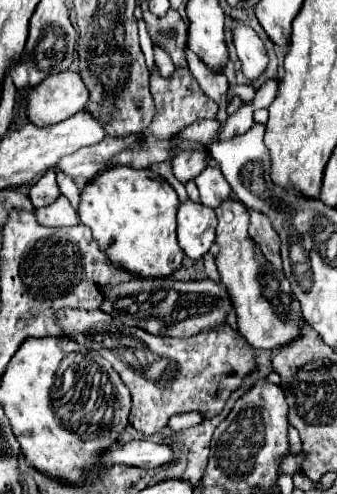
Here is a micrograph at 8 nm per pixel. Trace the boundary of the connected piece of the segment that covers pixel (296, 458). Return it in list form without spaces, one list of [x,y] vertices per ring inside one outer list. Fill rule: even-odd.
[[[303,449],[299,453],[291,453],[289,451],[279,461],[279,475],[295,475],[295,473],[301,473],[303,459],[305,459],[305,451]]]

